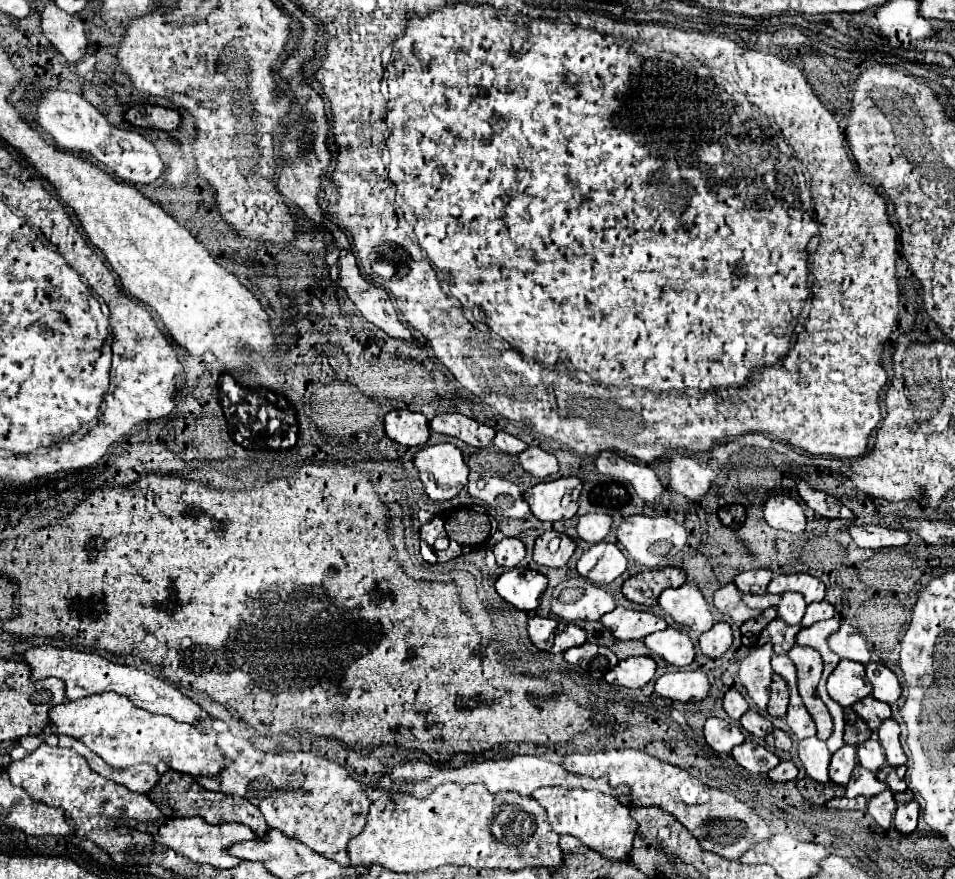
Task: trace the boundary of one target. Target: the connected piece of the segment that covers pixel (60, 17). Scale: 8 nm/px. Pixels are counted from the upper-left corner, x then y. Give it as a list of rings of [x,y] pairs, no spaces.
[[[48,4],[42,12],[42,30],[68,62],[76,62],[86,54],[88,40],[84,22],[78,16],[70,16],[64,10],[58,10],[58,6]]]

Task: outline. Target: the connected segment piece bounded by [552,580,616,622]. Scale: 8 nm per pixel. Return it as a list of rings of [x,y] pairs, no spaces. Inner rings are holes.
[[[582,580],[582,586],[586,588],[586,592],[578,602],[566,604],[566,602],[560,602],[558,598],[552,600],[554,614],[560,616],[564,622],[600,620],[606,612],[612,612],[616,608],[614,596],[608,590],[604,590],[600,586],[594,586],[588,580]]]

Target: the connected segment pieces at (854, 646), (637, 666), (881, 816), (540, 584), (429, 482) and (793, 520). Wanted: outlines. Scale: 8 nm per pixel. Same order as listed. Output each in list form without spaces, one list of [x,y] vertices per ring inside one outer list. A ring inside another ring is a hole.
[[[842,622],[840,630],[830,636],[828,644],[830,644],[830,650],[836,652],[840,658],[862,662],[862,664],[870,662],[870,650],[866,640],[846,622]]]
[[[630,656],[620,660],[604,678],[608,684],[618,684],[626,688],[642,688],[652,680],[656,672],[656,662],[650,656]]]
[[[884,790],[882,794],[868,800],[868,812],[882,828],[892,826],[896,808],[898,808],[898,802],[894,802],[894,794],[890,790]]]
[[[522,566],[504,572],[496,582],[498,594],[520,610],[536,610],[538,596],[542,596],[546,586],[548,586],[548,578],[544,574]]]
[[[436,444],[414,456],[414,466],[432,500],[452,500],[468,482],[468,466],[454,444]]]
[[[770,494],[764,502],[764,518],[772,528],[784,528],[792,534],[802,534],[806,526],[806,516],[800,504],[792,496]]]

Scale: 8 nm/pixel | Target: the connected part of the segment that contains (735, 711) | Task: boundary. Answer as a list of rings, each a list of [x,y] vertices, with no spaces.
[[[728,690],[724,696],[724,710],[732,720],[740,720],[742,714],[748,710],[748,702],[738,690]]]

